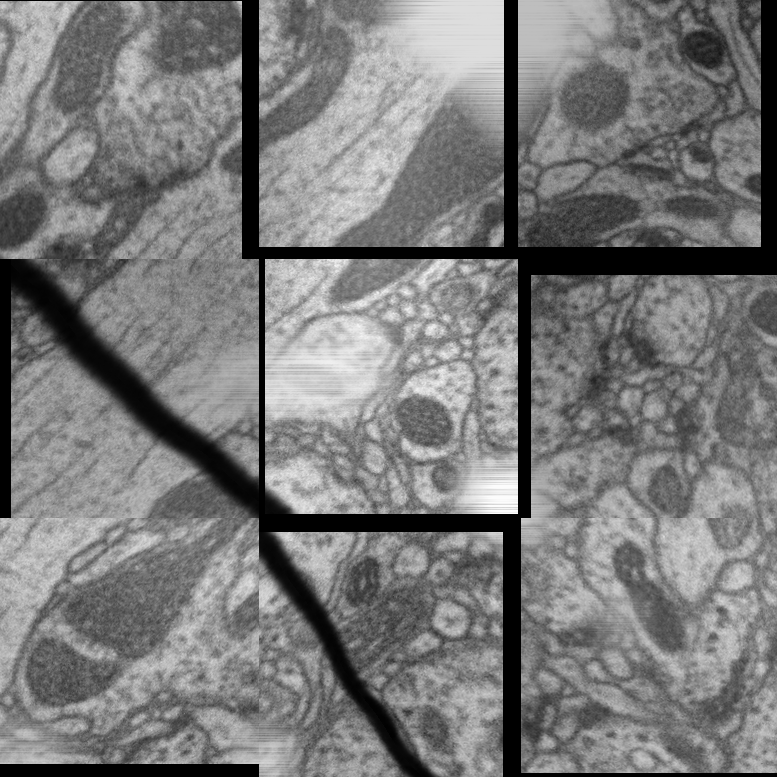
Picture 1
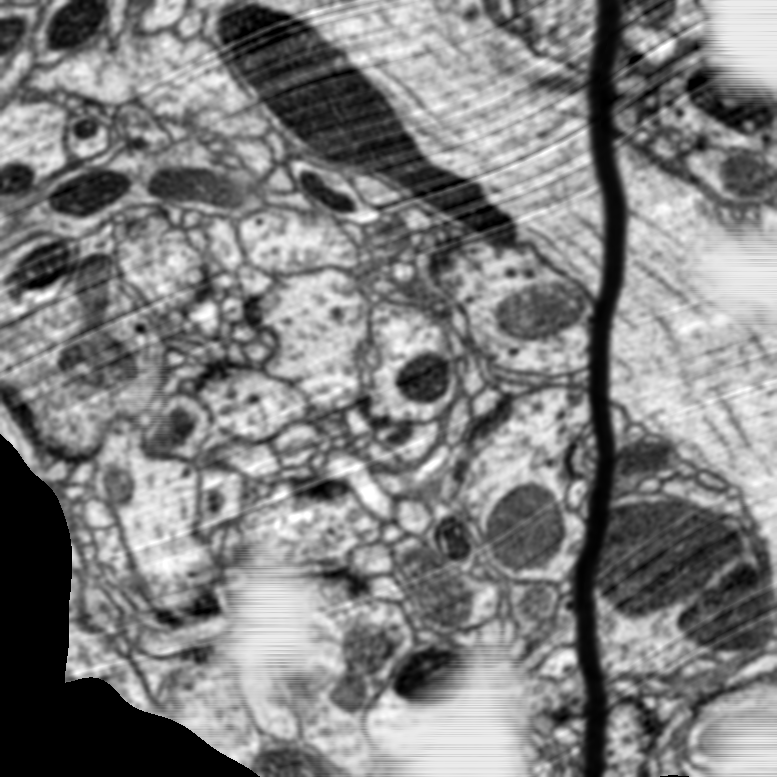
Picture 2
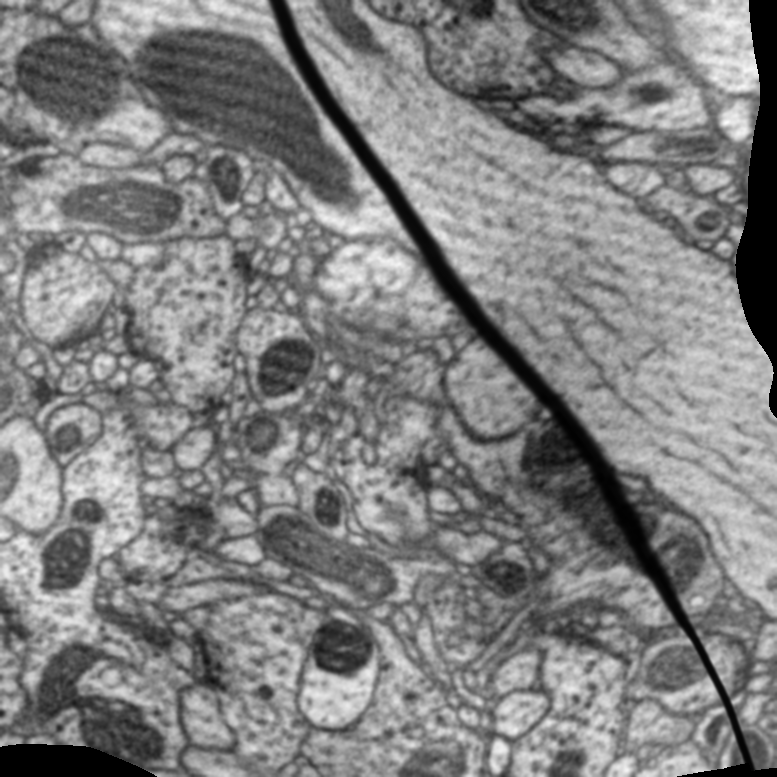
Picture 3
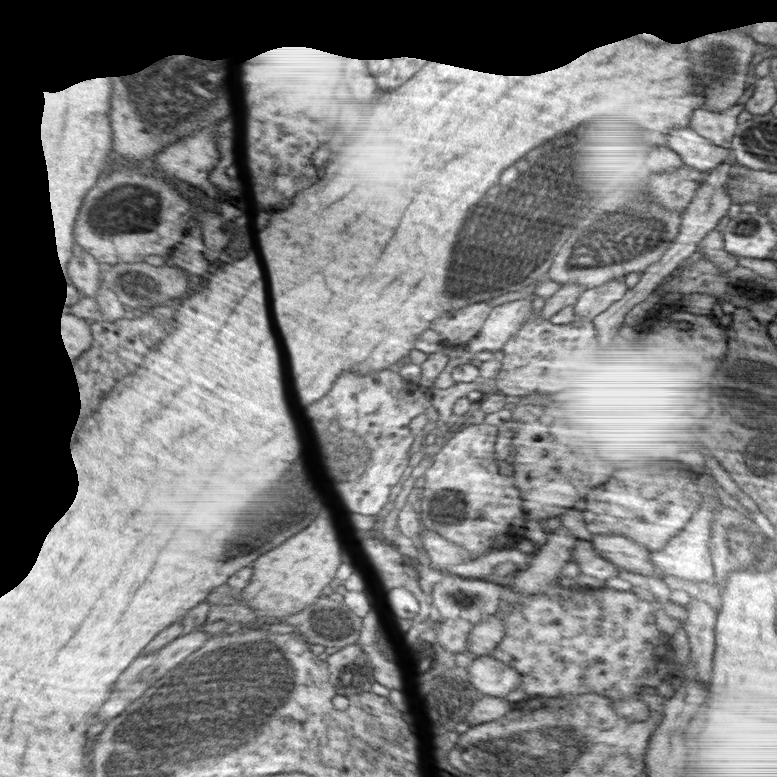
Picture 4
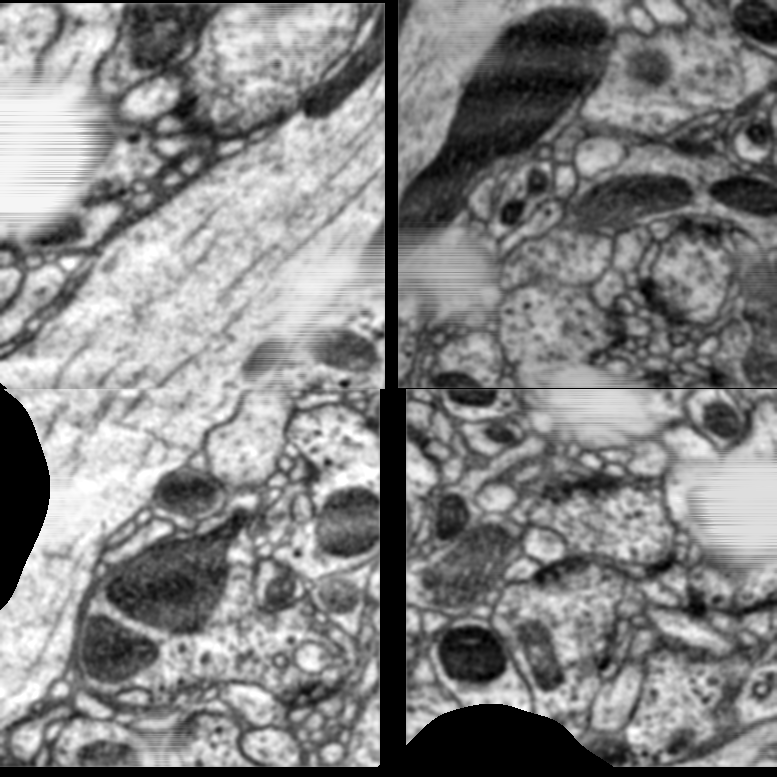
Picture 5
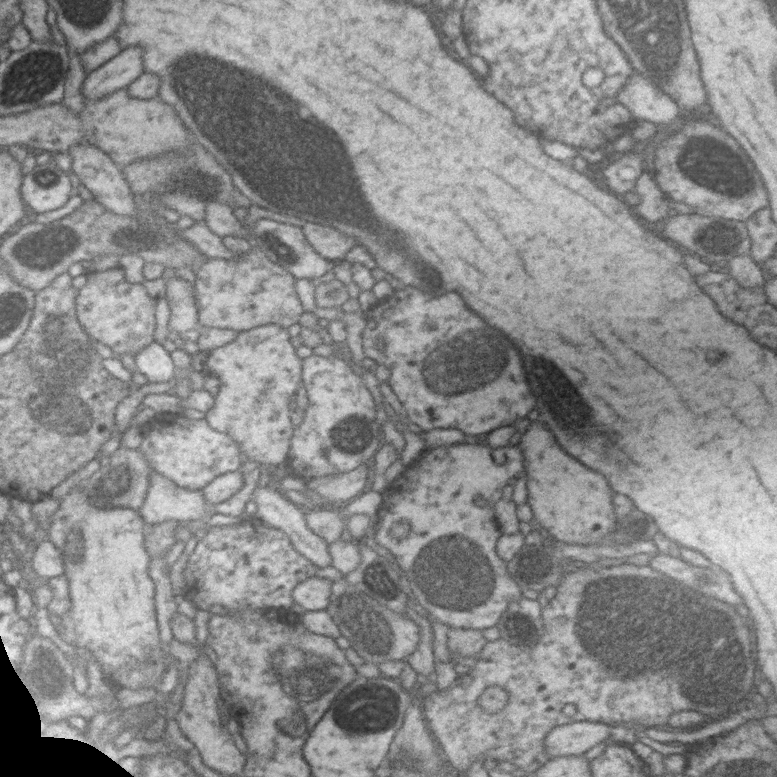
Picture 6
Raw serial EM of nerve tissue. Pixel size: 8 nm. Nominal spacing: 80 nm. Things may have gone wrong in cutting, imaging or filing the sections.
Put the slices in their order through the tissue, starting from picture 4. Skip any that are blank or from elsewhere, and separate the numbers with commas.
4, 6, 2, 5, 1, 3

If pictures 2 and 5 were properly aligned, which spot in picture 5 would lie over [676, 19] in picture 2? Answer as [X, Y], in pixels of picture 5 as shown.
[137, 59]

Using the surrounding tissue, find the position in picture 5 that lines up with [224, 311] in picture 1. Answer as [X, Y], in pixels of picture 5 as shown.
[263, 270]

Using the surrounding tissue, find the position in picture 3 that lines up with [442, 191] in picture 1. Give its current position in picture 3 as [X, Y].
[269, 132]

